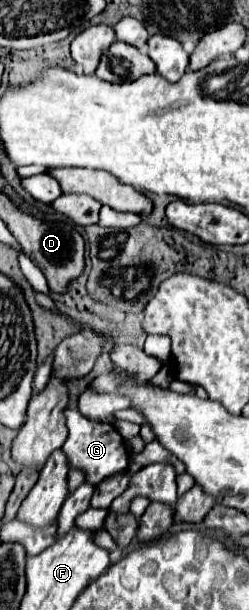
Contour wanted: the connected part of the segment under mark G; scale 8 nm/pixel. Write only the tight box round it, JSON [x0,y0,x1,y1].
[64,409,128,485]

